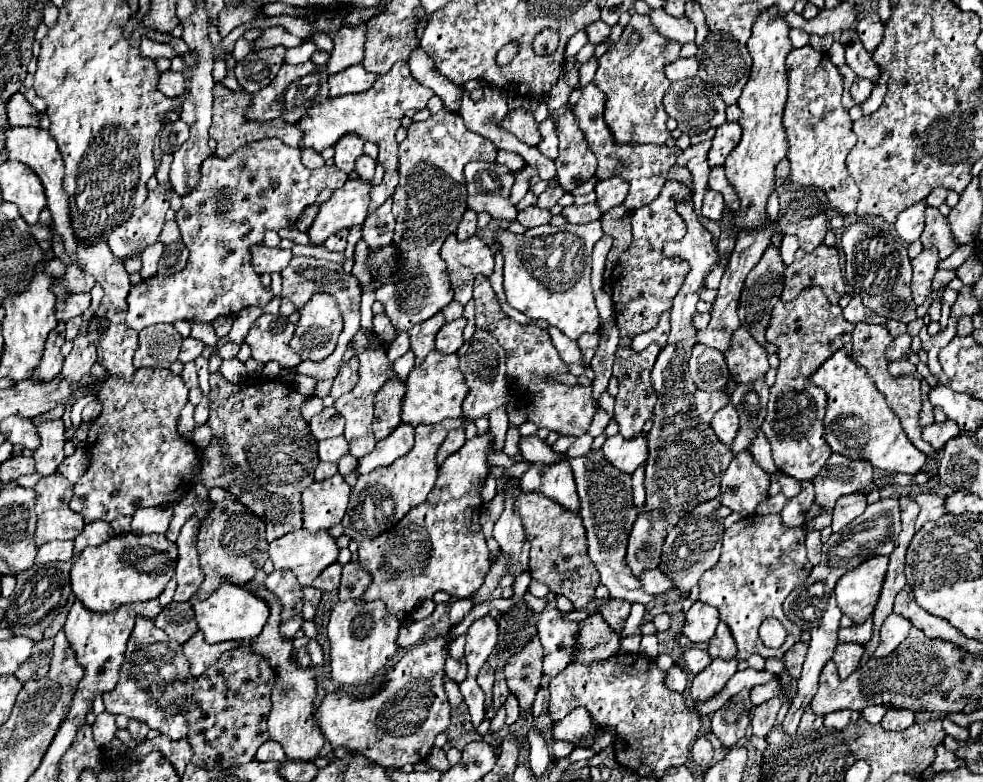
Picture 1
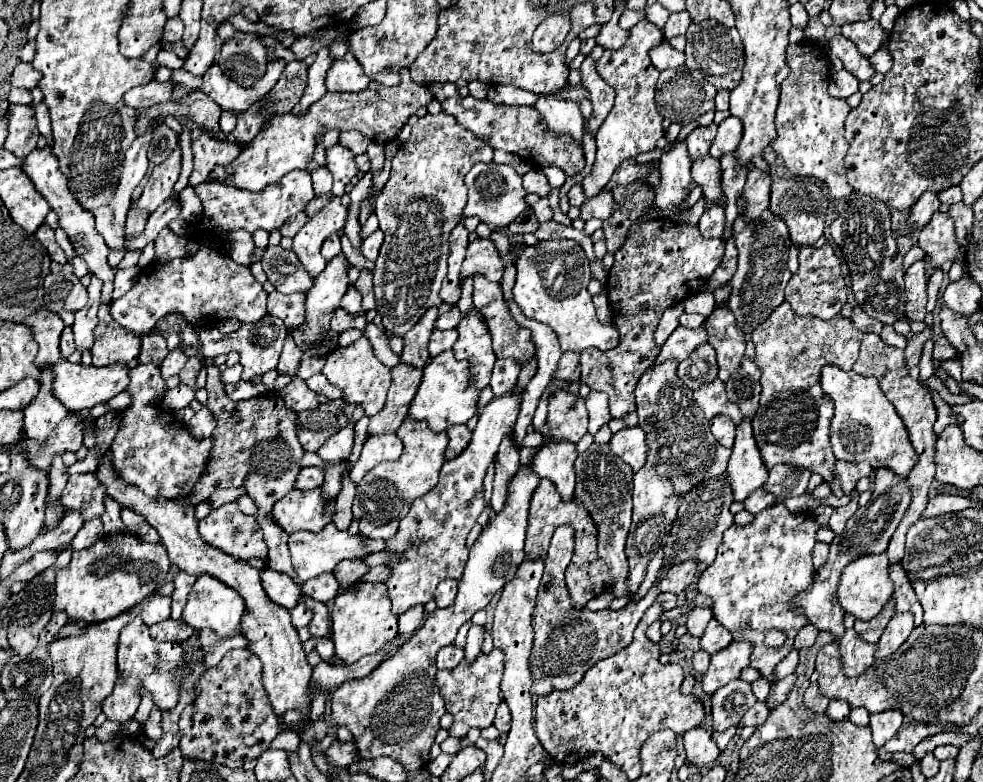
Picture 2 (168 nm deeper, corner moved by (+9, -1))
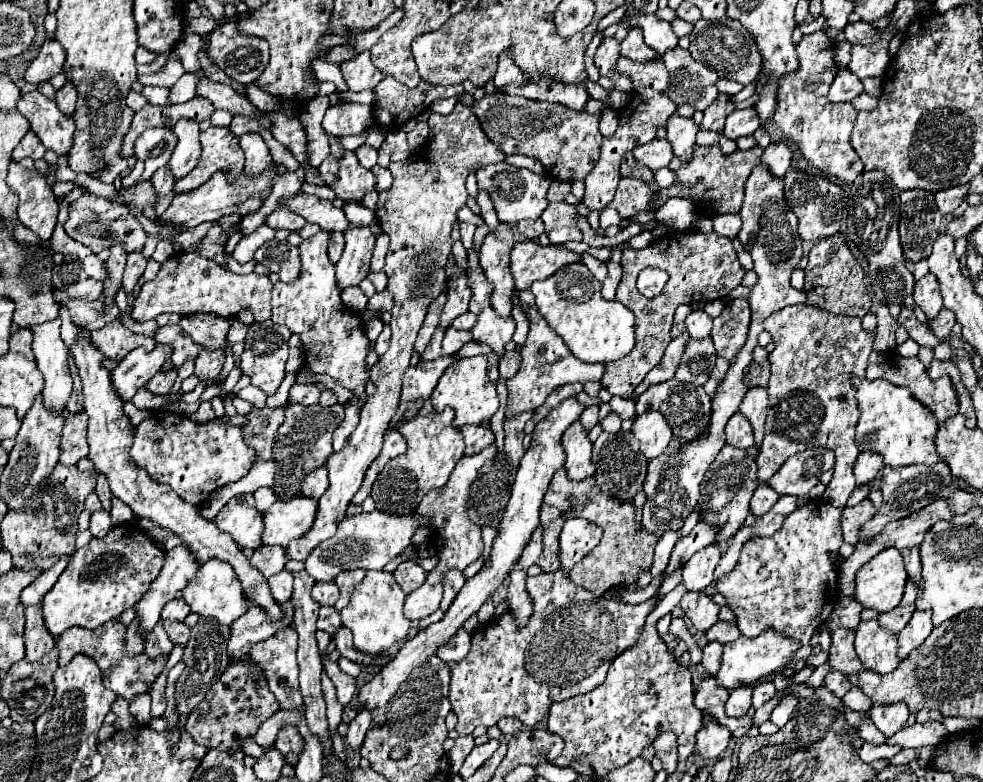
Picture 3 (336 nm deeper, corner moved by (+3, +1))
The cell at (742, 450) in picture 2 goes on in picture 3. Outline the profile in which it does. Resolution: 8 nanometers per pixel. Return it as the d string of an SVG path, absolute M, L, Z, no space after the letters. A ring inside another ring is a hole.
M756 386L754 390L748 390L742 404L740 404L740 412L750 420L752 428L754 428L756 446L760 446L762 436L764 436L766 410L768 410L768 392L766 392L766 388Z

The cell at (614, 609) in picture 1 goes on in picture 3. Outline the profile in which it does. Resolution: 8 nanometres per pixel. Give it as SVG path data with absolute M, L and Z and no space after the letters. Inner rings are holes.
M666 532L666 534L662 534L662 538L660 538L658 546L656 546L656 552L654 552L654 566L650 570L652 576L658 576L660 572L666 570L668 558L670 558L670 554L672 554L674 544L678 542L678 538L680 538L678 532Z

